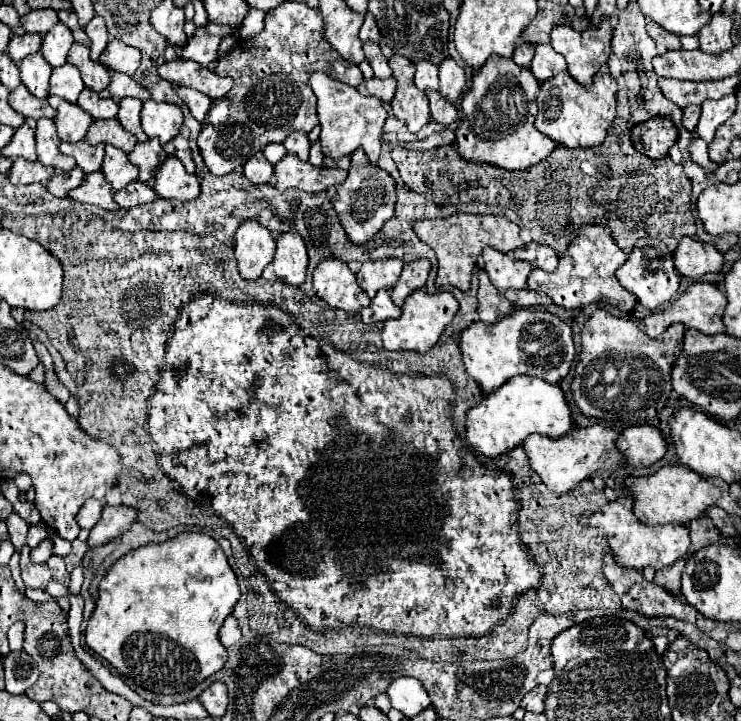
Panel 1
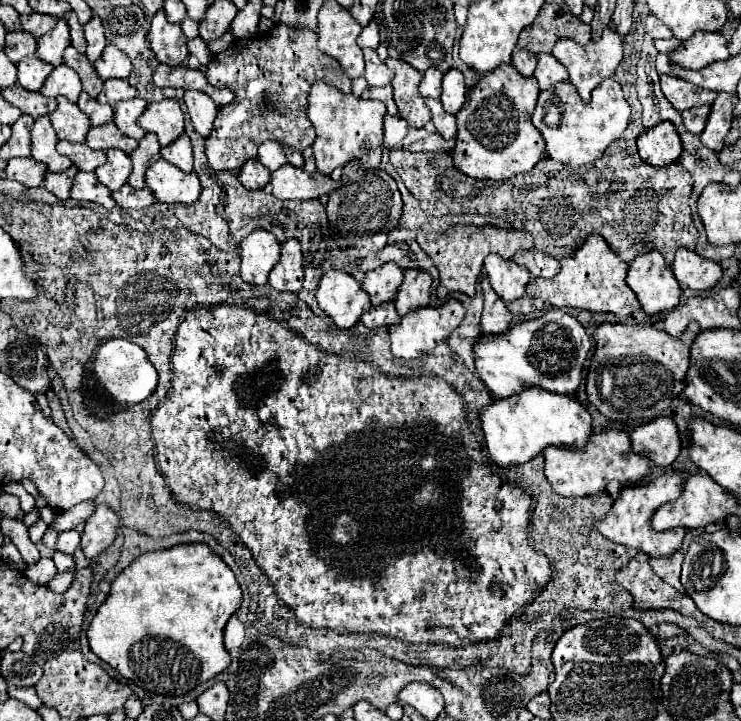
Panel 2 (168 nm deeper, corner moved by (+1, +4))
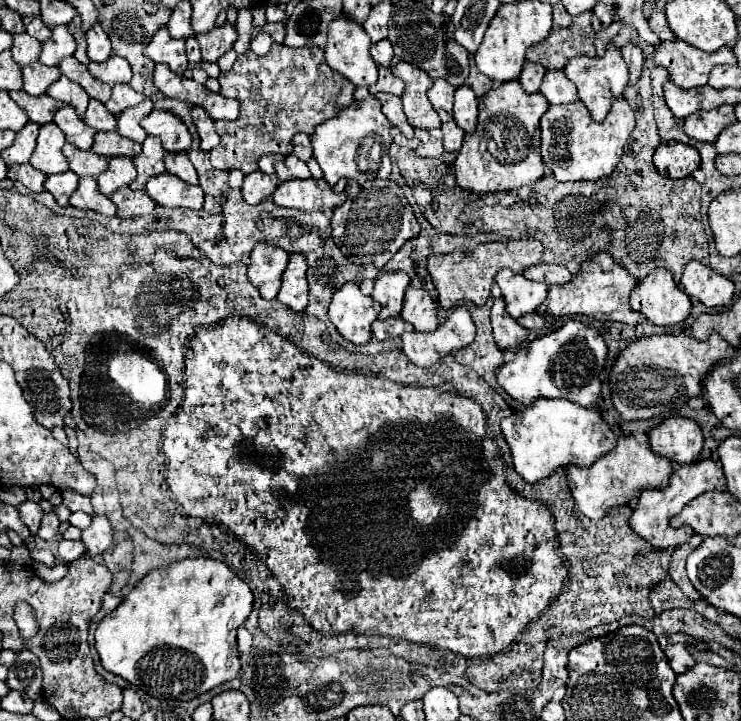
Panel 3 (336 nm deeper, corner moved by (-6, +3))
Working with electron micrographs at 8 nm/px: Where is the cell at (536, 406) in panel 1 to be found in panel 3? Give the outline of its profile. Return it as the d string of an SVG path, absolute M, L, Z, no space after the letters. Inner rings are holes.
M537 399L533 407L503 419L501 429L511 447L515 471L529 483L537 483L569 465L589 467L617 445L617 437L603 421L601 411L579 407L565 399Z

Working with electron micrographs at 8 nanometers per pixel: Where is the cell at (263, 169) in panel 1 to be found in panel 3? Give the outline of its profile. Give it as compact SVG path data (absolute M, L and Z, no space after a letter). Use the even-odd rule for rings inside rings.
M255 171L255 173L245 175L241 193L243 193L245 203L257 205L265 197L269 197L277 189L277 185L279 185L279 181L275 179L275 175L263 175L263 171Z

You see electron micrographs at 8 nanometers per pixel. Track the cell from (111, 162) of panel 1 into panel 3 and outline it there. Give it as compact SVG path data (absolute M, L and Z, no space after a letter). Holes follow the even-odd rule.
M113 157L113 159L109 159L107 171L103 171L97 177L97 185L99 185L99 191L103 195L111 195L119 187L127 187L135 177L137 177L137 171L135 171L131 159Z

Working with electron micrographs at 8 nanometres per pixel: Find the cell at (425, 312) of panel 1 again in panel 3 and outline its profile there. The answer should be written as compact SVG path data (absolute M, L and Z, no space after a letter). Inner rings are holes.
M465 307L453 309L445 323L433 333L403 333L403 353L411 363L419 367L431 367L441 357L451 355L457 349L469 347L475 339L475 325Z

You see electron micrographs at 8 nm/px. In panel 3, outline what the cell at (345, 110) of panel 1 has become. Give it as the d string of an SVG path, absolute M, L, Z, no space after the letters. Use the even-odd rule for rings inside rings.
M373 95L365 101L355 101L351 107L345 107L337 117L323 121L315 127L311 135L313 157L325 173L325 181L333 187L339 179L355 179L363 185L367 179L387 179L391 175L391 123L381 113L381 103Z

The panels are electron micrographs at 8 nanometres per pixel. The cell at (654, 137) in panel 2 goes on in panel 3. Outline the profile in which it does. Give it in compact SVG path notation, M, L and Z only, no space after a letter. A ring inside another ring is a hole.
M661 143L653 155L659 175L669 179L685 179L701 165L699 151L683 143Z

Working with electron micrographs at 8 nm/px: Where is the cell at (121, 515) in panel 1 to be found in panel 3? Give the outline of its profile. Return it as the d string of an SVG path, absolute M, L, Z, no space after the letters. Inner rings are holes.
M93 515L91 525L87 529L83 529L81 541L83 541L85 551L89 555L103 553L111 545L111 541L113 541L113 531L111 531L109 521L103 515Z

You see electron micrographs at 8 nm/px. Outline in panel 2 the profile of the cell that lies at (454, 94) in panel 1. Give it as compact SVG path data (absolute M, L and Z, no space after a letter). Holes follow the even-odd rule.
M450 68L444 72L442 78L442 96L440 102L446 112L456 114L466 100L466 86L464 86L464 74L456 68Z

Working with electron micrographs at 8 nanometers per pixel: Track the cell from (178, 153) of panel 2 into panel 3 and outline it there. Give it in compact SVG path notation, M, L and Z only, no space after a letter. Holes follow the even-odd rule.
M165 153L163 157L163 163L165 163L165 171L179 177L181 181L189 183L189 185L195 185L197 183L197 171L195 167L191 165L189 157L187 155L171 155L171 153Z

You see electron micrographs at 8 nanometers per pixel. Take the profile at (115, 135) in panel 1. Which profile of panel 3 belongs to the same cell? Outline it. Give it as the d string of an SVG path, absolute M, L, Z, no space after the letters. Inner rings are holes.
M105 131L95 135L95 143L91 151L103 157L121 157L121 155L137 157L141 153L141 145L131 139L123 139L117 131L111 131L111 133Z

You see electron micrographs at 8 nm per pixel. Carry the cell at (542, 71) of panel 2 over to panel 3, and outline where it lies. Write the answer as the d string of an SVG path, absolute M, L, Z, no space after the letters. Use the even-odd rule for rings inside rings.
M547 71L541 83L541 93L551 105L565 105L577 101L575 85L567 79L563 71Z

